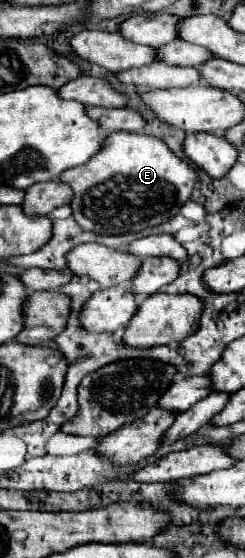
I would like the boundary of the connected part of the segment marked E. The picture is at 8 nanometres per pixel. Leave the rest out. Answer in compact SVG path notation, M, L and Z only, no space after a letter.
M111 132L105 146L85 166L65 170L59 178L73 190L71 210L75 222L95 234L135 234L173 218L189 200L197 176L195 170L177 158L165 142L147 134Z

